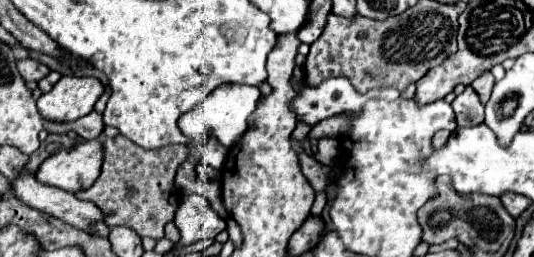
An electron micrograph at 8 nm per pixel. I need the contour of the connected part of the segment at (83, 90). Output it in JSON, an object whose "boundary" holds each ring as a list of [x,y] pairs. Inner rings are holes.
{"boundary":[[[62,75],[52,91],[38,99],[38,111],[48,121],[70,123],[88,115],[102,91],[104,85],[96,77]]]}

